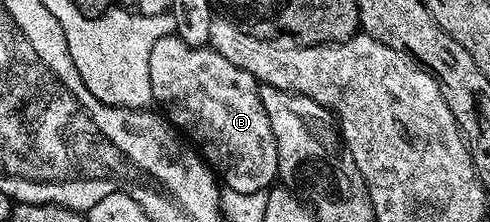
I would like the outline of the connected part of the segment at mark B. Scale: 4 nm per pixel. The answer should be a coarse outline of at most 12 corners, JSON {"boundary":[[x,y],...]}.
{"boundary":[[174,34],[151,90],[224,187],[278,179],[258,82]]}

